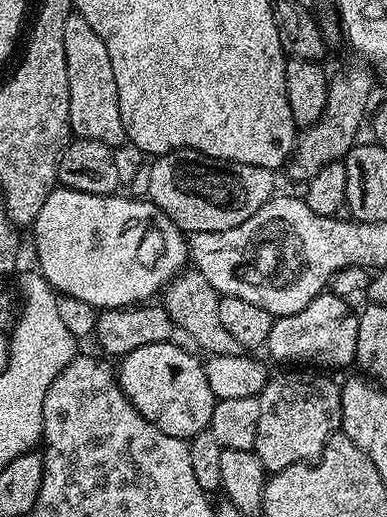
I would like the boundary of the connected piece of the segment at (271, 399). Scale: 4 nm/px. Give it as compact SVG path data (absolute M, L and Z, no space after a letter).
M283 369L280 375L272 374L263 391L257 396L260 413L256 423L255 456L269 473L289 469L289 465L310 463L323 454L325 445L341 427L341 387L330 379L330 374L315 369Z

